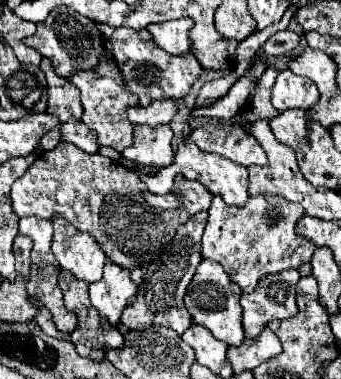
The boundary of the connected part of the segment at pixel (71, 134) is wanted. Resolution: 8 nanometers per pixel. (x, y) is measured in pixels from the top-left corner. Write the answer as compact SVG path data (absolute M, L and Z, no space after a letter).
M68 120L68 124L62 124L62 140L76 144L84 152L98 152L96 134L88 130L82 122L76 124L76 120Z

